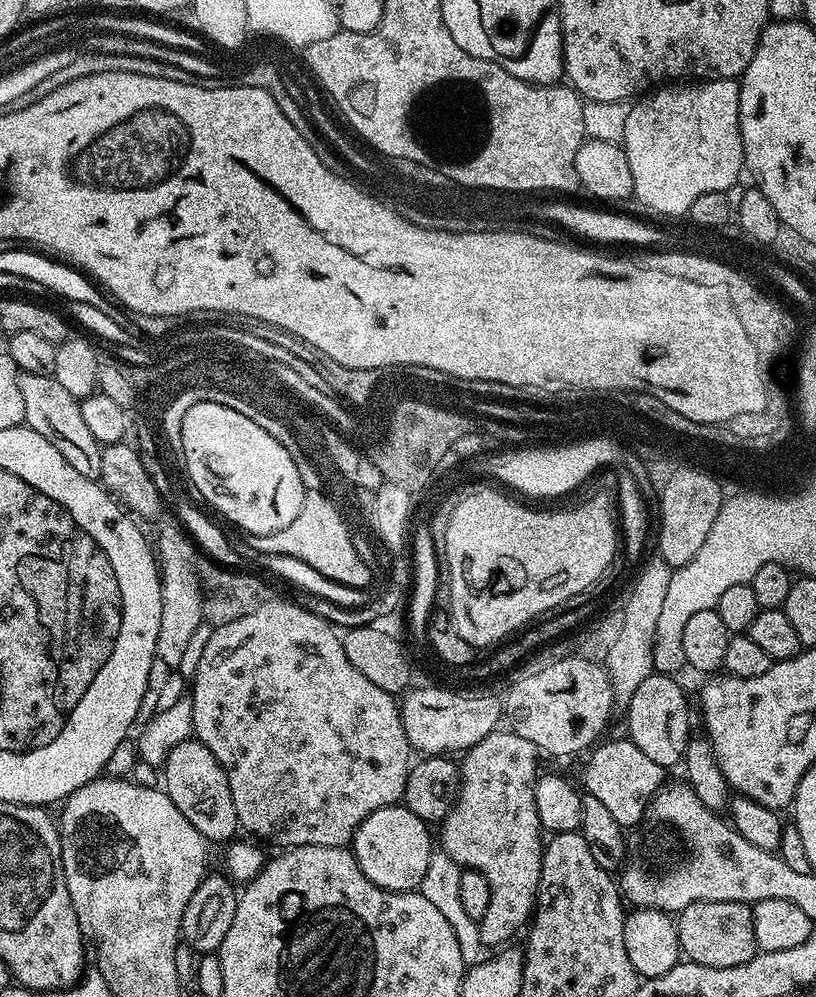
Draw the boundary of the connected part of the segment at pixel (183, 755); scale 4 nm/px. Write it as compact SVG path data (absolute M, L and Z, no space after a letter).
M195 738L182 742L170 750L166 762L162 765L164 772L163 791L167 792L168 797L190 818L190 826L194 826L204 835L205 841L224 840L228 842L233 839L238 832L238 821L234 810L234 798L230 798L230 786L224 773L224 768L206 750L206 746Z

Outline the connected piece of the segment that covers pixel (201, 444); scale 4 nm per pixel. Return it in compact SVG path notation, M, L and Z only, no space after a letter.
M198 402L196 406L190 407L182 421L179 451L184 454L191 487L196 487L210 507L217 508L230 523L237 524L248 536L273 533L281 525L290 525L298 515L298 510L302 510L306 488L294 466L294 459L287 453L285 446L278 442L278 438L272 437L257 423L246 418L245 414L238 414L236 410L216 402Z

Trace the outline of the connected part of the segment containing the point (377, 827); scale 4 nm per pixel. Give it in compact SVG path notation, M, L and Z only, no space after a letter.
M403 806L383 808L369 816L358 826L352 837L350 850L356 855L358 866L374 886L385 888L391 892L410 892L419 889L422 878L426 874L426 866L430 863L430 854L434 850L434 836L428 833L429 825L418 818L410 809Z

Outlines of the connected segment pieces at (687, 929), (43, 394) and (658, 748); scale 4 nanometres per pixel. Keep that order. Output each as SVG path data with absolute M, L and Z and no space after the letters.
M694 902L675 921L681 953L702 966L739 966L757 954L752 910L742 902Z
M21 372L18 386L22 390L22 402L26 402L24 424L42 434L42 438L46 438L46 442L50 442L50 446L54 446L54 450L58 450L58 454L62 454L62 458L66 458L66 462L70 462L70 466L78 470L78 474L99 481L102 446L96 441L94 434L90 434L90 429L82 418L80 401L75 400L51 375Z
M654 674L650 678L646 678L646 682L642 682L642 686L638 686L638 690L634 690L626 709L626 715L628 715L627 739L632 740L634 746L638 746L638 750L642 750L642 754L646 754L646 758L658 762L658 766L662 766L665 770L671 769L671 764L679 765L683 761L690 735L688 700L684 697L684 692L676 680L679 679L668 674Z

